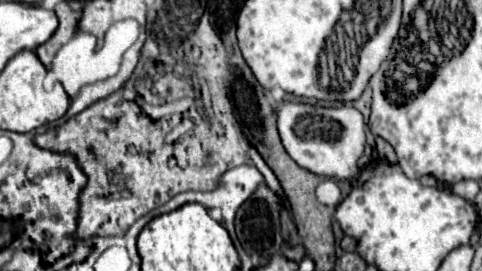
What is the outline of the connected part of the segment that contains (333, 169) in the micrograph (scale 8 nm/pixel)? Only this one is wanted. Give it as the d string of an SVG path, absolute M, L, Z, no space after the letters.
M284 102L278 110L278 132L286 152L292 160L320 176L330 178L354 178L358 176L356 160L364 152L364 118L354 106L320 108L300 102Z

